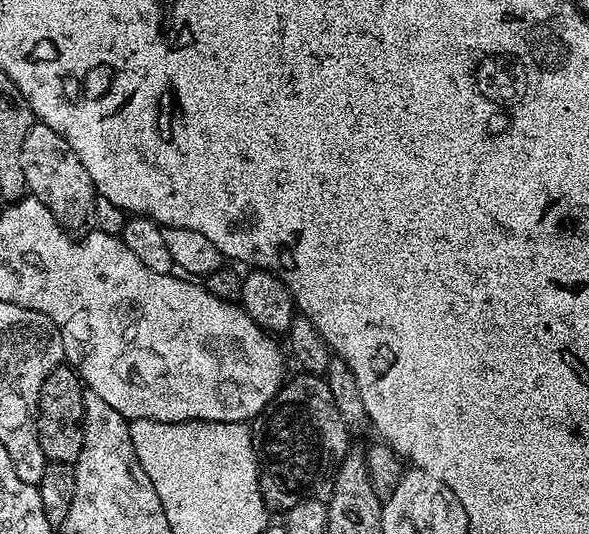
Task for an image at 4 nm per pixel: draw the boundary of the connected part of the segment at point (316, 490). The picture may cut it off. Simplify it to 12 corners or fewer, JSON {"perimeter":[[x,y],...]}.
{"perimeter":[[297,373],[254,423],[273,512],[332,490],[350,432]]}

